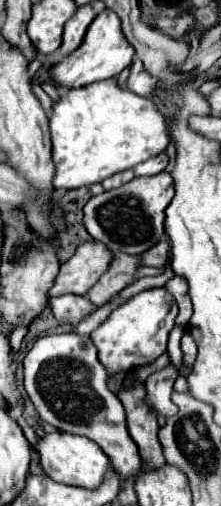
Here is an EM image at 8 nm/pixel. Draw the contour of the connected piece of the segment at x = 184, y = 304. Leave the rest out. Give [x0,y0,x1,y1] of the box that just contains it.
[166,276,192,324]

